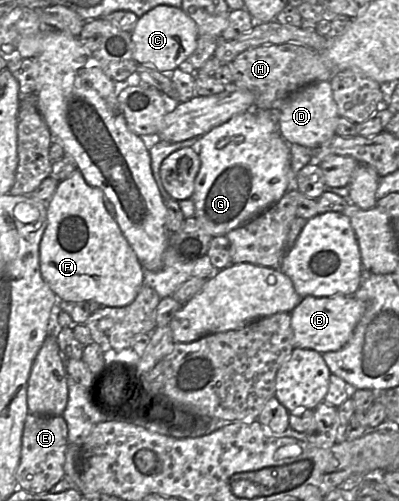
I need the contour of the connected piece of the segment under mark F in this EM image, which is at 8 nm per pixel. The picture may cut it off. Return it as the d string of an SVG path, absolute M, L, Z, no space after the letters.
M76 169L67 179L59 182L54 195L49 202L47 202L47 227L40 243L40 269L44 280L61 301L96 301L107 307L124 307L135 300L140 289L144 285L143 267L137 254L122 233L118 223L106 209L104 204L105 197L105 194L99 188L89 185L81 171Z

